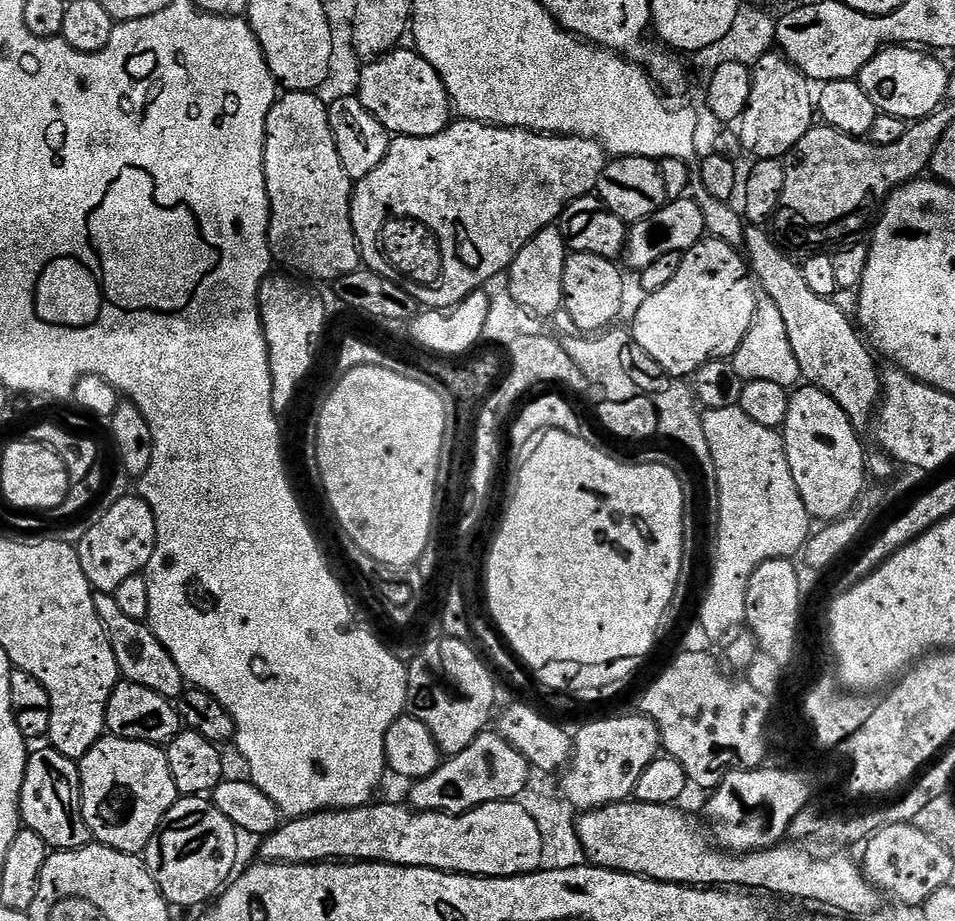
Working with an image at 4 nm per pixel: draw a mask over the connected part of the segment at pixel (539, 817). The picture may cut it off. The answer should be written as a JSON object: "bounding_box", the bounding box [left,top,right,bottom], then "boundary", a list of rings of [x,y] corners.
{"bounding_box":[516,769,586,871],"boundary":[[[531,769],[528,782],[516,801],[538,823],[539,834],[542,836],[540,865],[543,871],[574,869],[585,865],[586,857],[576,830],[576,809],[563,796],[559,779],[553,773]]]}

